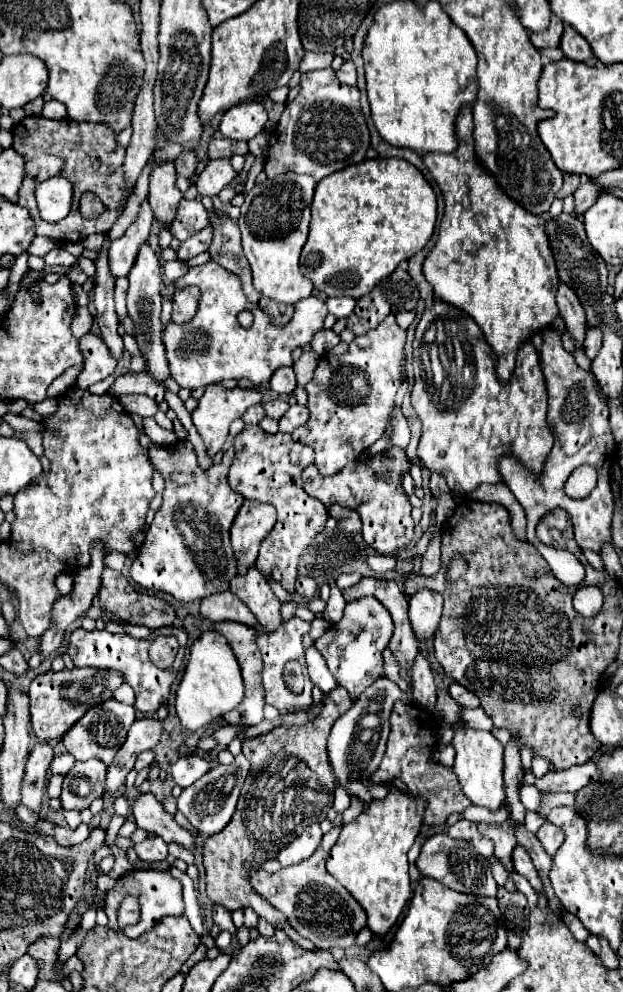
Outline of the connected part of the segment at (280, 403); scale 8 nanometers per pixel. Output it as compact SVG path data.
M271 400L271 402L265 402L263 406L265 406L265 414L275 420L279 420L285 414L285 410L289 408L289 404L285 400Z

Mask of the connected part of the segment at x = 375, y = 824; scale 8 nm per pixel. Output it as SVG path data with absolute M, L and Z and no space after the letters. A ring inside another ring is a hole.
M391 786L383 800L373 800L367 812L341 828L339 840L329 852L327 872L341 886L345 886L365 910L367 928L379 938L393 928L405 904L412 898L407 852L421 830L423 812L425 802L421 798L415 800L413 796L403 794Z

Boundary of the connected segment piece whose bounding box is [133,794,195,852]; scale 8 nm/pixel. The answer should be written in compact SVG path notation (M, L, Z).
M143 794L139 800L133 802L133 816L135 824L145 832L163 838L167 844L175 842L193 852L195 836L189 830L181 828L173 820L173 816L165 812L153 794Z

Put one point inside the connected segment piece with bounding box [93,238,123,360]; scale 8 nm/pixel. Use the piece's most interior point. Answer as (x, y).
(103, 292)

